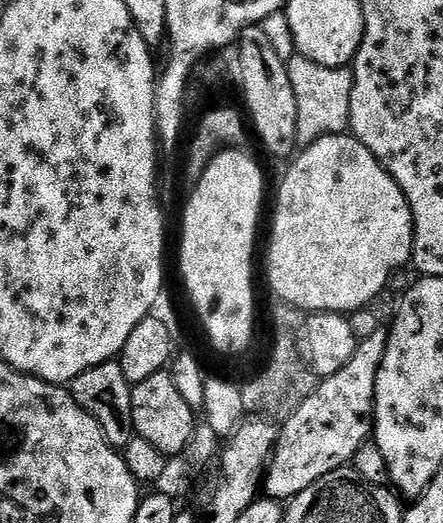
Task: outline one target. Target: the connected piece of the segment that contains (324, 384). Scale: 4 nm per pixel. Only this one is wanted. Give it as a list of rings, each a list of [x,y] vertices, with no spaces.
[[[387,331],[372,332],[368,337],[361,339],[354,350],[354,358],[338,370],[338,374],[323,377],[316,385],[316,389],[301,402],[283,421],[276,437],[276,448],[272,451],[272,459],[262,481],[262,492],[269,500],[287,502],[294,499],[306,486],[314,486],[318,478],[330,474],[334,470],[351,465],[356,451],[363,444],[369,443],[372,434],[372,399],[376,393],[376,375],[378,366],[386,354]]]

